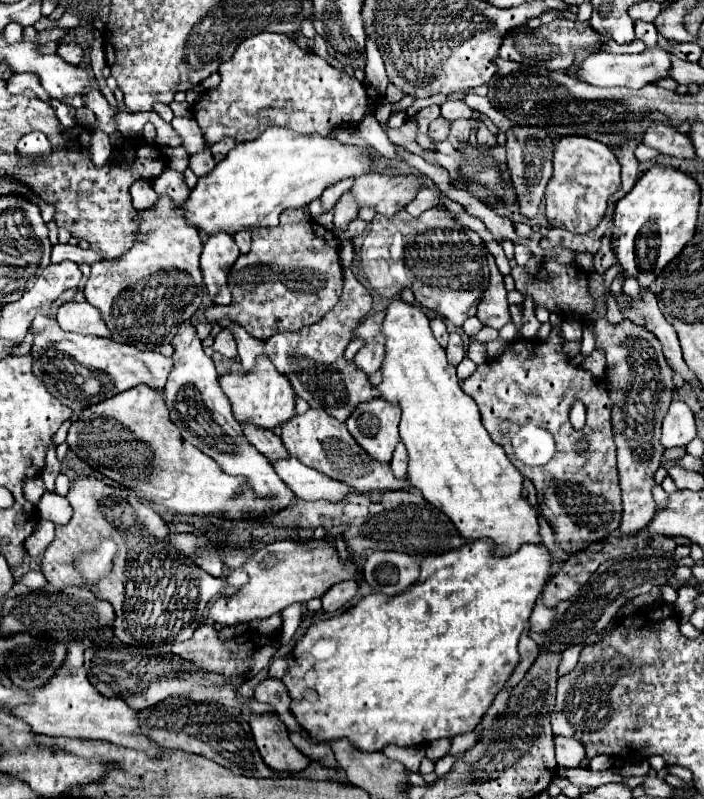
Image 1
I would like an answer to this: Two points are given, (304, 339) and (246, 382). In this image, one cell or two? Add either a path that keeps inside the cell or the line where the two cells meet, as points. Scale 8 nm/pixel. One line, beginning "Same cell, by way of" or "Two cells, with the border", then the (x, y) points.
Two cells, with the border (265, 354), (275, 365), (275, 368), (289, 379), (296, 396)

